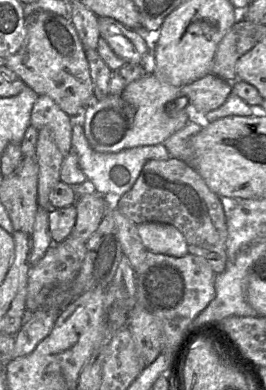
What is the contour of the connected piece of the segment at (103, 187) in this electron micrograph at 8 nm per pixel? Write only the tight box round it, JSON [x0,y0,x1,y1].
[72,120,171,198]

